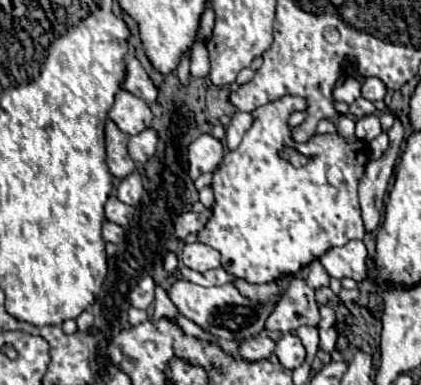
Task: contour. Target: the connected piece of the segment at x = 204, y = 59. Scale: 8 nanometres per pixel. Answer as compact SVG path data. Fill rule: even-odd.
M196 42L192 48L192 56L190 56L190 74L192 76L200 76L206 78L210 72L210 62L208 62L208 50L204 42Z

